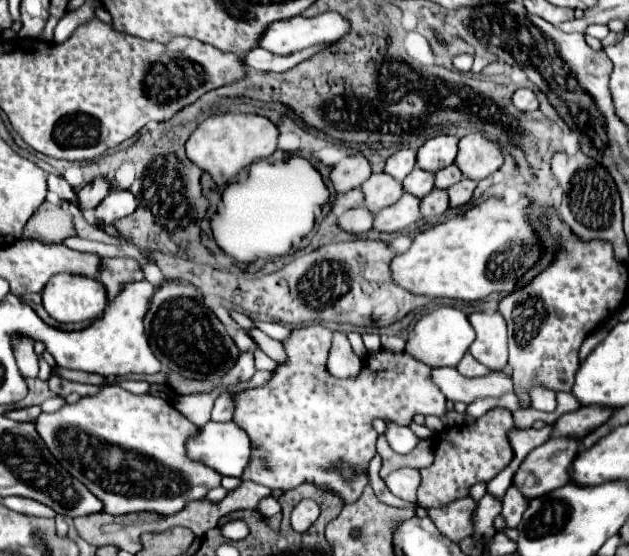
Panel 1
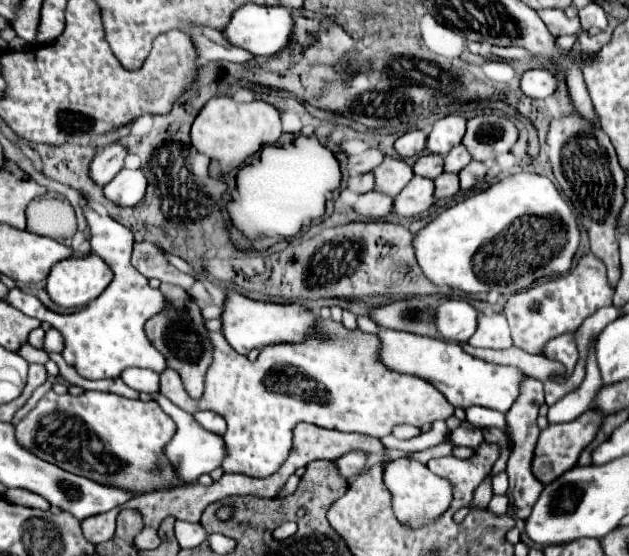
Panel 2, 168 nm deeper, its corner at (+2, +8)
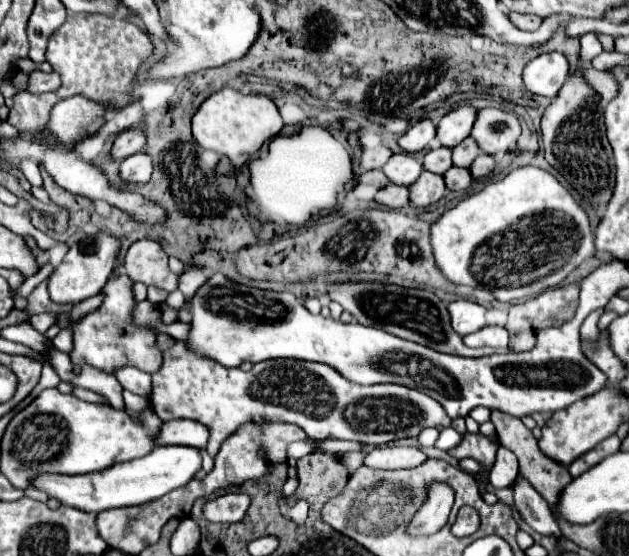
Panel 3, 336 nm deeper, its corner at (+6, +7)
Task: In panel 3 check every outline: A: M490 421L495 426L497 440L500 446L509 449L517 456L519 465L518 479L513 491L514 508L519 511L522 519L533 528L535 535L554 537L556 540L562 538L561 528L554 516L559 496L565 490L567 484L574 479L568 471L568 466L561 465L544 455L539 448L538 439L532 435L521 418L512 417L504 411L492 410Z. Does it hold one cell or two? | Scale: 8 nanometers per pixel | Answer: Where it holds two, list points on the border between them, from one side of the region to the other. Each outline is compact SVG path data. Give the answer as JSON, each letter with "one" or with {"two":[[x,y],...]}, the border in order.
{"A":{"two":[[519,474],[546,502],[548,508],[554,512]]}}

